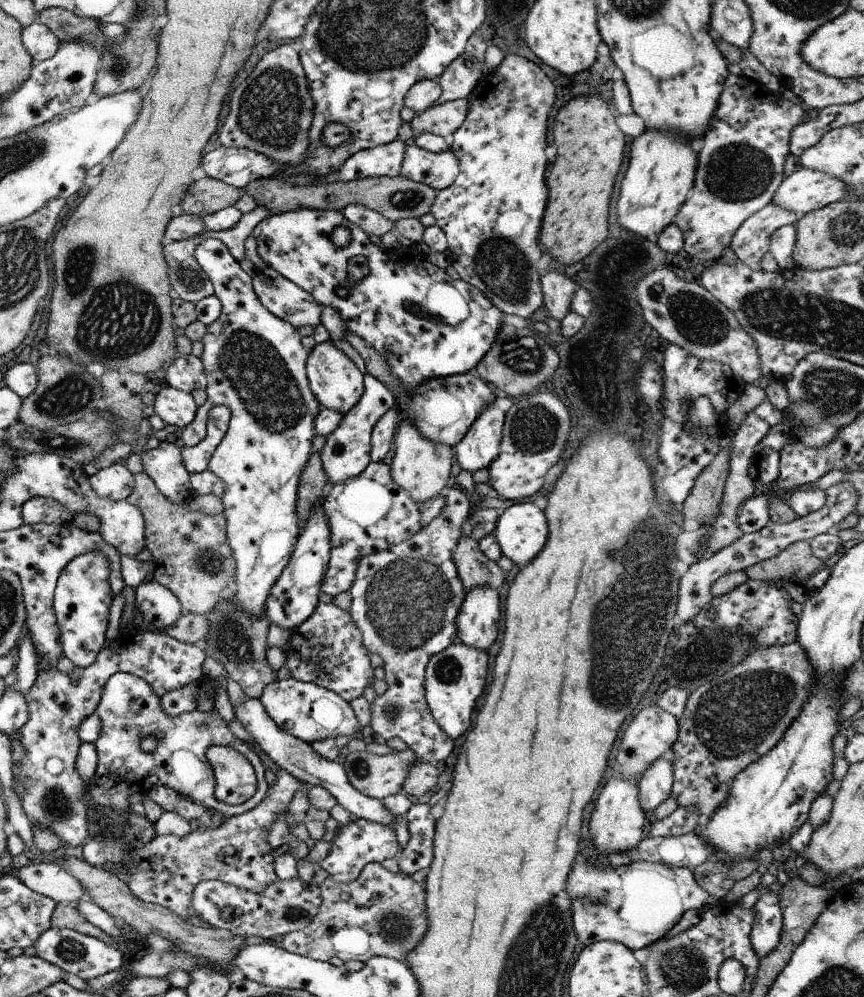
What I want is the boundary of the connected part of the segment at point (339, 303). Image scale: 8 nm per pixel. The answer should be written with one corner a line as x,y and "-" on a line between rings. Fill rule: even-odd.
300,208
300,210
292,210
290,212
284,212
284,214
270,215
268,218
256,224
256,228
252,230
252,236
256,238
256,242
258,243
259,257
262,258
262,262
266,262
269,267
276,269
278,274
291,280
294,284
302,288
302,290
311,294
316,302
319,302
324,307
330,306
330,308
337,309
348,331
356,333
362,340
366,340
366,344
370,344
380,356
384,357
384,360
386,360
388,366
390,366
390,372
398,378
400,388
410,395
414,393
416,386
420,386
422,382
425,383
427,380
434,378
446,378
448,376
464,374
467,373
468,370
472,370
472,368
476,367
482,358
484,358
484,355
490,350
494,340
496,340
496,336
498,336
498,332
500,332
500,328
502,328
502,324
504,324
503,312
498,310
498,308
490,302
490,298
486,298
475,286
464,282
462,279
454,280
444,269
432,264
426,260
425,257
410,256
406,252
406,249
394,248
387,250
376,246
370,242
368,234
366,234
362,228
346,220
344,214
340,211
-
338,226
350,228
350,236
352,236
352,238
350,238
348,248
340,248
340,246
336,246
336,244
332,242
332,230
336,230
-
352,256
364,256
364,258
368,258
368,274
366,274
362,280
354,282
354,286
350,286
350,278
348,278
348,260
350,260

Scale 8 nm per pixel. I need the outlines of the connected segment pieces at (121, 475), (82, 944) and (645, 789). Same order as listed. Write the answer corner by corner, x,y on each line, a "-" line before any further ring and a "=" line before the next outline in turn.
123,461
113,463
110,467
104,469
98,469
96,474
89,476
90,486
92,490
100,498
108,498
108,500
114,500
114,502
127,500
128,496
132,494
134,488
134,475
130,473
126,464
=
50,927
36,942
36,955
61,968
64,972
70,973
84,981
100,978
104,974
120,969
126,962
122,952
105,944
98,938
92,938
74,929
59,929
=
670,750
658,758
652,766
642,774
637,787
640,792
640,806
644,812
656,810
662,802
672,795
674,774
674,751

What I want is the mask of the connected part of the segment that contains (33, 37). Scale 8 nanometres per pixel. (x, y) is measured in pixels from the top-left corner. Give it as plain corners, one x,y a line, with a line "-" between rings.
38,20
32,22
30,26
23,27
22,44
32,56
34,62
44,62
52,58
59,48
57,36
48,26

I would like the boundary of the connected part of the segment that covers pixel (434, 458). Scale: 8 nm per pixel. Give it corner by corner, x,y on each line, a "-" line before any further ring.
403,415
404,422
398,425
396,436
394,435
394,458
390,464
390,474
395,484
405,490
408,496
421,505
422,502
430,502
430,498
445,493
452,484
452,460
455,453
450,446
439,445
438,442
430,442
422,438
418,428
409,420
409,416

